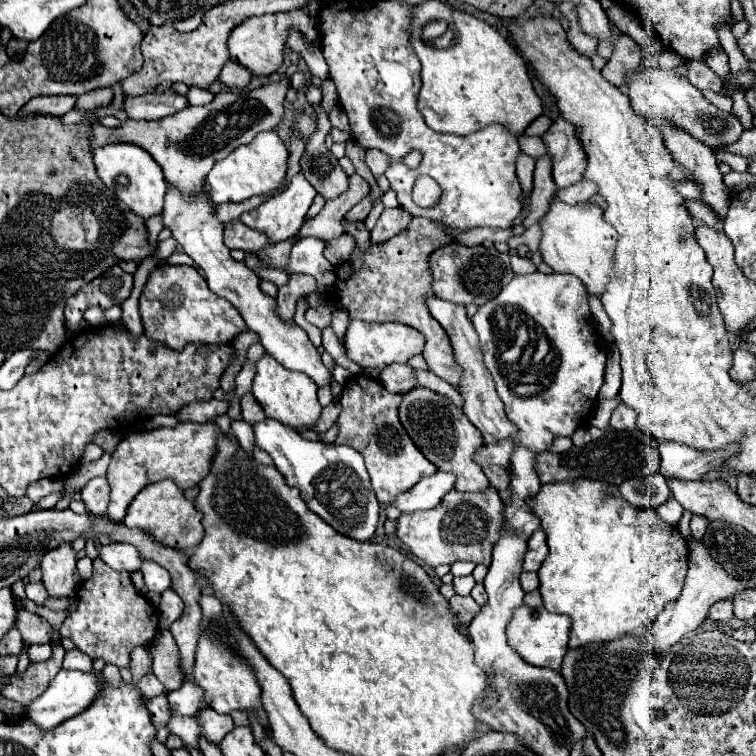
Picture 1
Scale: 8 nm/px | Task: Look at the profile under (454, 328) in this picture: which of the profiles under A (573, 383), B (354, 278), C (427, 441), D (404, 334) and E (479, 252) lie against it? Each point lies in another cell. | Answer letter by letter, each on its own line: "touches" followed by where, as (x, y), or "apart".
A: touches (493, 380)
B: touches (446, 334)
C: touches (474, 425)
D: apart
E: touches (447, 299)

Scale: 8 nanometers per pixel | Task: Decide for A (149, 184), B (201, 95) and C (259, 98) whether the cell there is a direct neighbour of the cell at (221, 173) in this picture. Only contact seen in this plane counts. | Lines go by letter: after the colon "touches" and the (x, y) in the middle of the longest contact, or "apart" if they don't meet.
A: apart
B: apart
C: touches (230, 153)

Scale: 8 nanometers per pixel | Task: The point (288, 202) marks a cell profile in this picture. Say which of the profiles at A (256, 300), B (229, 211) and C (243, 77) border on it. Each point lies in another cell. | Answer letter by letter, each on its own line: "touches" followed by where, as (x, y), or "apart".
A: apart
B: touches (255, 207)
C: apart

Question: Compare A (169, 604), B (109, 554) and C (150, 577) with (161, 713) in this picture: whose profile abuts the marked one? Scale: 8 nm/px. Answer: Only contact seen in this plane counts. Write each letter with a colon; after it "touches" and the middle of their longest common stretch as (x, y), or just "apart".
A: apart
B: apart
C: apart

